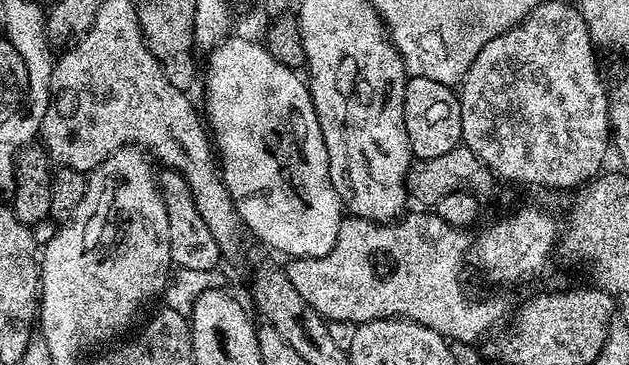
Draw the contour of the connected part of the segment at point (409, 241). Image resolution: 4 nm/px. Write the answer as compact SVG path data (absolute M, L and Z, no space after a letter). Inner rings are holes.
M436 212L417 213L421 214L406 213L391 222L346 217L327 256L289 258L287 264L284 263L284 272L291 284L295 284L295 292L299 292L299 296L303 296L303 300L307 300L307 304L311 304L311 308L315 308L315 312L319 312L330 323L360 324L384 318L406 318L439 332L439 336L450 343L480 343L480 338L492 326L500 327L506 321L510 313L509 306L501 298L473 298L469 302L465 295L465 282L461 279L461 269L465 262L467 266L470 235L465 235L468 233L460 226L447 224L447 220L440 218Z

